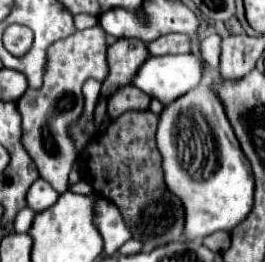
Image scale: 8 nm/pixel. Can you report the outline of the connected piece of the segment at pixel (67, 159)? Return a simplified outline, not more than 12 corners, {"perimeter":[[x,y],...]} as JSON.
{"perimeter":[[106,33],[48,47],[16,101],[22,145],[58,193],[74,165],[82,83],[106,75]]}

